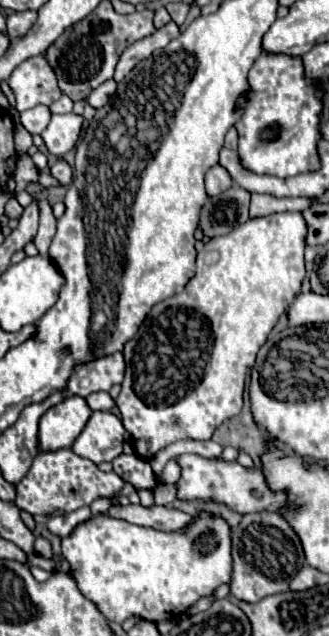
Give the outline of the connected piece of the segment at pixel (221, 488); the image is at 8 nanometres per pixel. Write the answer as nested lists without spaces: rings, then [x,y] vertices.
[[[181,455],[179,465],[183,469],[179,485],[181,499],[215,499],[233,507],[237,513],[253,513],[253,511],[277,511],[285,503],[283,493],[271,493],[265,485],[261,469],[247,471],[239,463],[227,463],[221,459],[203,459],[199,455]]]

